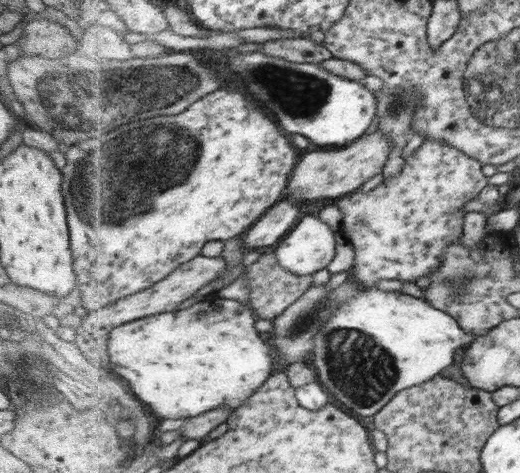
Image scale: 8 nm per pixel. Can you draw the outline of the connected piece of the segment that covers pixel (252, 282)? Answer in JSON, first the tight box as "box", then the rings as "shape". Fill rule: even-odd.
{"box":[245,248,313,321],"shape":[[[275,248],[265,250],[257,261],[246,268],[245,276],[250,289],[248,304],[253,306],[253,310],[257,311],[260,318],[271,321],[276,319],[288,306],[299,300],[313,282],[312,275],[302,277],[281,266]]]}

